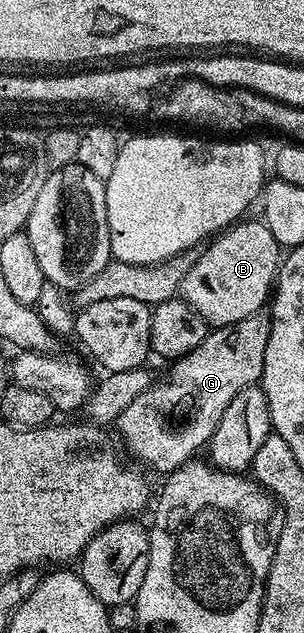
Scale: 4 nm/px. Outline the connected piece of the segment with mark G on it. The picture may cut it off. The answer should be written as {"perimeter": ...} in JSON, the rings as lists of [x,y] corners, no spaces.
{"perimeter":[[[261,311],[246,319],[238,319],[238,323],[233,325],[213,328],[202,339],[202,343],[194,347],[194,351],[184,357],[175,358],[171,362],[172,378],[169,381],[157,380],[146,391],[142,391],[142,395],[138,395],[138,399],[134,399],[134,403],[130,403],[130,407],[126,407],[126,411],[122,411],[120,418],[115,421],[115,428],[120,428],[119,440],[126,446],[127,452],[132,452],[137,457],[137,462],[145,461],[161,475],[181,469],[187,461],[193,460],[199,454],[196,452],[209,444],[234,397],[244,388],[255,386],[263,378],[266,343],[270,343],[271,326],[271,316]]]}

